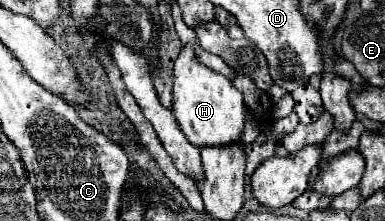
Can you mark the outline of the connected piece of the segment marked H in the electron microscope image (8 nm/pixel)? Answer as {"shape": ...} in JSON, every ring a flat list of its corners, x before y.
{"shape":[[183,47,173,67,173,115,189,143,195,147,243,143,243,95,233,87,233,83,225,75,215,73,205,65,199,65,195,61,193,47]]}

